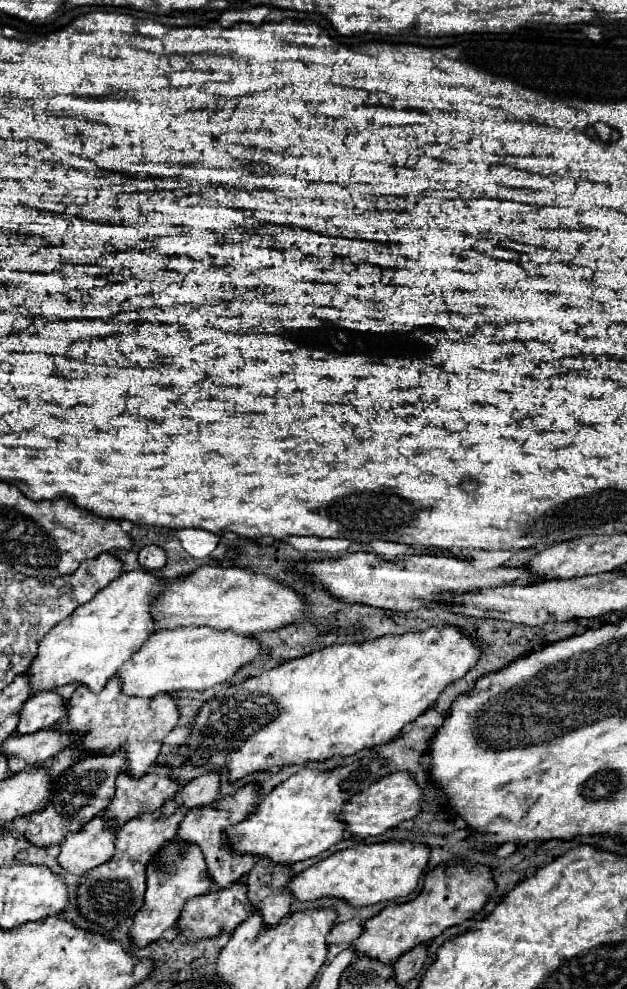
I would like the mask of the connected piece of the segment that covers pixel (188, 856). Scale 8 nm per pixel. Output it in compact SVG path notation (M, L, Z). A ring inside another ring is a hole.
M172 839L166 843L148 863L146 867L146 895L142 909L134 915L134 925L130 935L138 947L144 947L162 937L162 933L176 925L186 901L194 899L196 895L208 893L214 889L214 879L206 869L206 861L202 851L194 843L180 843Z

